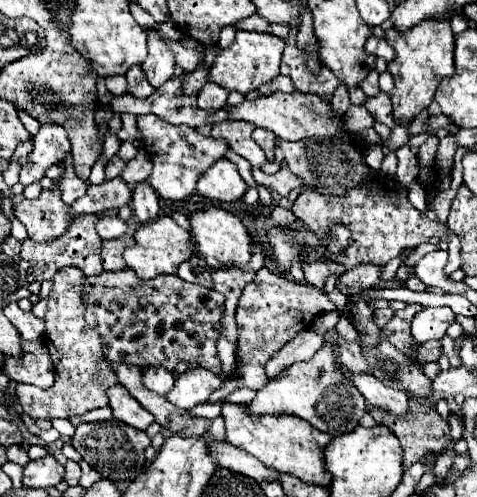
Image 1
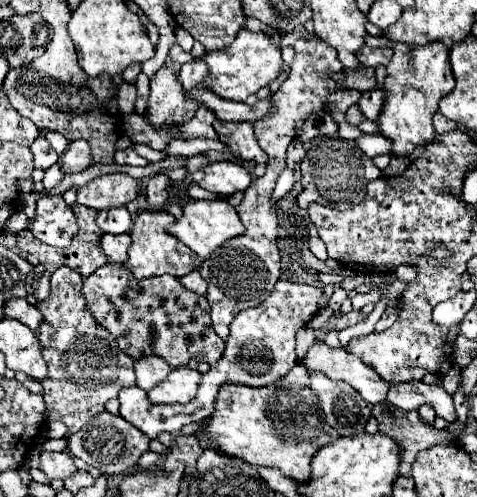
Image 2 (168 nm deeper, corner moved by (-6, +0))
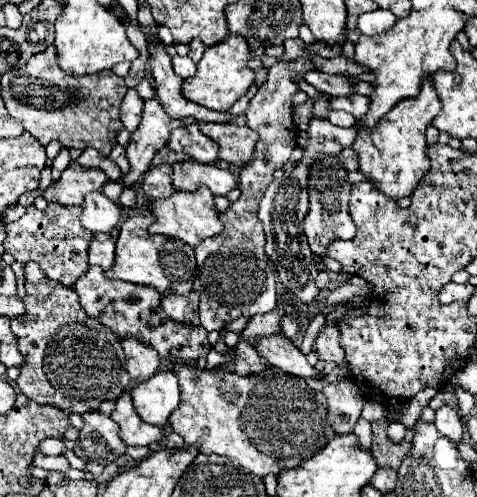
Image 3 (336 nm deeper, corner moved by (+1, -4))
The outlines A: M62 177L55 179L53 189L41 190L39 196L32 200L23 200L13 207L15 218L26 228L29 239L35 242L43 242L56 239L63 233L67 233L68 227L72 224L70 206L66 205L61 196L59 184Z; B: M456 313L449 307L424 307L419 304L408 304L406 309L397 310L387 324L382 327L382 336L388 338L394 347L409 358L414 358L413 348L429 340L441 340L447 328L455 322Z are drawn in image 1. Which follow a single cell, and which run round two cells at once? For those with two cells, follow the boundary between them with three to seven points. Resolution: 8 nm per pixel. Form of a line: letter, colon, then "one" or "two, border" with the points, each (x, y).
A: one
B: two, border (422, 306), (412, 317), (410, 323), (410, 334), (418, 344)

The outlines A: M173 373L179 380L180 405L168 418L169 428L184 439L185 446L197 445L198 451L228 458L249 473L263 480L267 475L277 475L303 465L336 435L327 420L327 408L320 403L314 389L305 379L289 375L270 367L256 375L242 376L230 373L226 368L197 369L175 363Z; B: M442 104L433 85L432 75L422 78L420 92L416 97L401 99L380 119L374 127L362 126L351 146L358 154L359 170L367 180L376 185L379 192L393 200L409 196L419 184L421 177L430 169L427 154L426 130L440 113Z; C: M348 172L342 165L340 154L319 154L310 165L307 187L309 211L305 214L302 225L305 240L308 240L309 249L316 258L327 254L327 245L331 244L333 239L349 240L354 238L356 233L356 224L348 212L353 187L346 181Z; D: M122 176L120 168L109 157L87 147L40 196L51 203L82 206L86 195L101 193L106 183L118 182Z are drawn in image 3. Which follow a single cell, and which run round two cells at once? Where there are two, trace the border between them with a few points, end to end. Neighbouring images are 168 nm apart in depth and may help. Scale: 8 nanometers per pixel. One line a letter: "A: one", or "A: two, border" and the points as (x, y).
A: one
B: one
C: one
D: two, border (73, 162), (80, 166), (97, 167), (111, 180)

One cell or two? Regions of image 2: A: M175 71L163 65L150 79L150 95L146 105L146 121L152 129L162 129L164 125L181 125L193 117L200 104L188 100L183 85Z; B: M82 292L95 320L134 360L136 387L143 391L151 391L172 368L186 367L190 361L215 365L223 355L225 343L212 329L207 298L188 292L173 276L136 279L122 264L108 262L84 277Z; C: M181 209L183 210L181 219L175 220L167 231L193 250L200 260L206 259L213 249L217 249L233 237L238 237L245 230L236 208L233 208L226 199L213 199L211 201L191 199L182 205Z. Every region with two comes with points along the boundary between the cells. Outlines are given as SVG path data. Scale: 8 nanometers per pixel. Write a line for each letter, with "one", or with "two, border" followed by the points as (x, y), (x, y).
A: one
B: two, border (133, 359), (143, 355), (158, 354), (171, 368)
C: one

